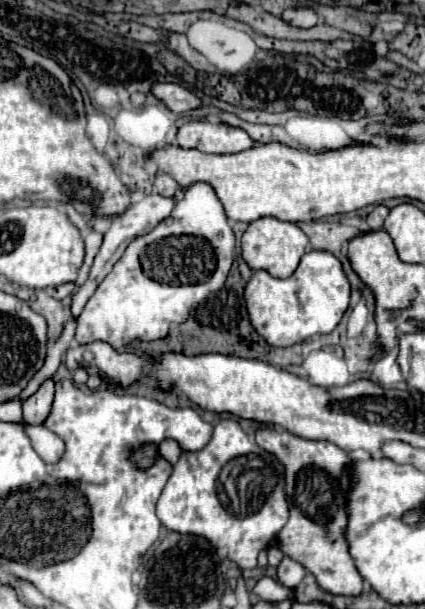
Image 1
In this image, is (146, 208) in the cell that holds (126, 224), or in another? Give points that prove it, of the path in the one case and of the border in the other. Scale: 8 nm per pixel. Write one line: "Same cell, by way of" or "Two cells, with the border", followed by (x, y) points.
Same cell, by way of (136, 220)

